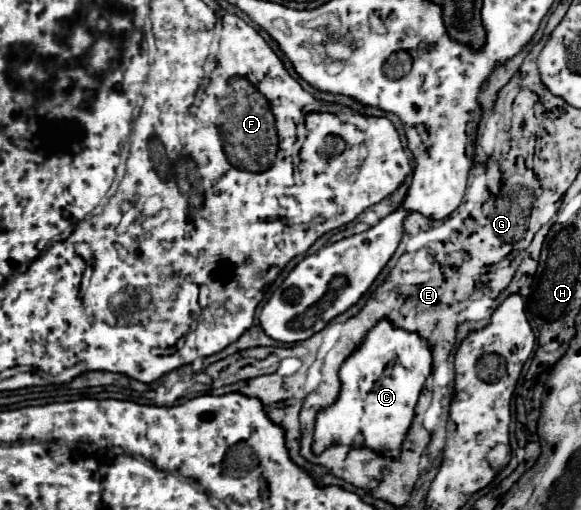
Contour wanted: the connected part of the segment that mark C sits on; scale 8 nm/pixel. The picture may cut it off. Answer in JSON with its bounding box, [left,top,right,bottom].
[312,320,432,458]

